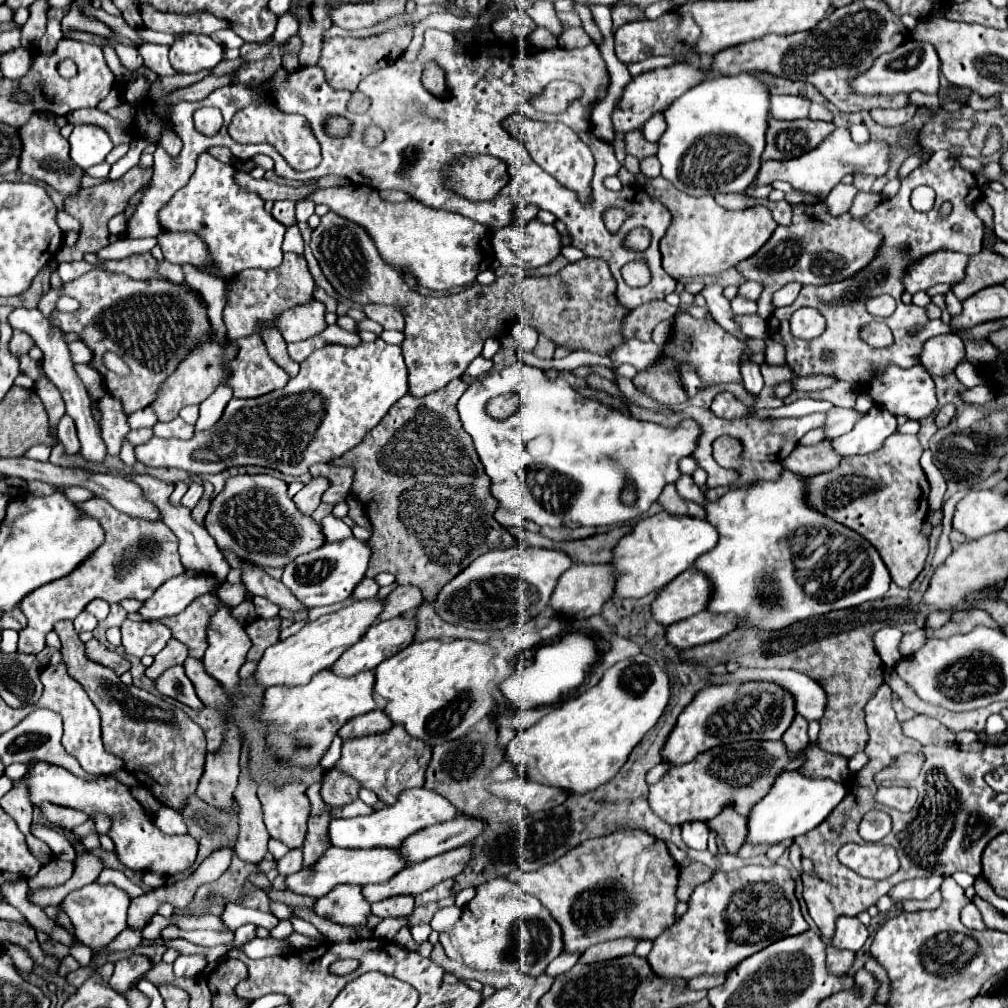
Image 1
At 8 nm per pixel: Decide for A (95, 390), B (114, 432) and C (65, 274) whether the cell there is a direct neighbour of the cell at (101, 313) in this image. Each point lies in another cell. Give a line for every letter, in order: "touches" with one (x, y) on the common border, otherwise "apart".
A: touches (99, 375)
B: touches (119, 403)
C: touches (80, 275)

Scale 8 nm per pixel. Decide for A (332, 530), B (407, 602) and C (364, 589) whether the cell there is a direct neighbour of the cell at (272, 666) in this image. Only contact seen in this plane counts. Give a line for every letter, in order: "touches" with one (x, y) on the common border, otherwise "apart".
A: apart
B: touches (380, 611)
C: touches (364, 599)

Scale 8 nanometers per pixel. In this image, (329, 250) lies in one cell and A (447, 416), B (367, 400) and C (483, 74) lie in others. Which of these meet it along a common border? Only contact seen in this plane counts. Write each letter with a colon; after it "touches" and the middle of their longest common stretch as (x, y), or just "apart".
A: touches (435, 390)
B: touches (406, 368)
C: touches (613, 277)

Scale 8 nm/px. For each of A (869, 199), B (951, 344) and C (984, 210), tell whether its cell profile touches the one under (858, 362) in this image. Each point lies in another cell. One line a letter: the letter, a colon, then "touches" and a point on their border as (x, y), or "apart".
A: touches (872, 209)
B: touches (927, 340)
C: touches (975, 213)

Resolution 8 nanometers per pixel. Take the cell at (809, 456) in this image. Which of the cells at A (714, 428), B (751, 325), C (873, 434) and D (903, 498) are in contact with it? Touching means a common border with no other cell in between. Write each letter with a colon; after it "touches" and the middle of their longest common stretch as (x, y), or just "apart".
A: touches (790, 453)
B: apart
C: touches (835, 450)
D: touches (824, 472)

